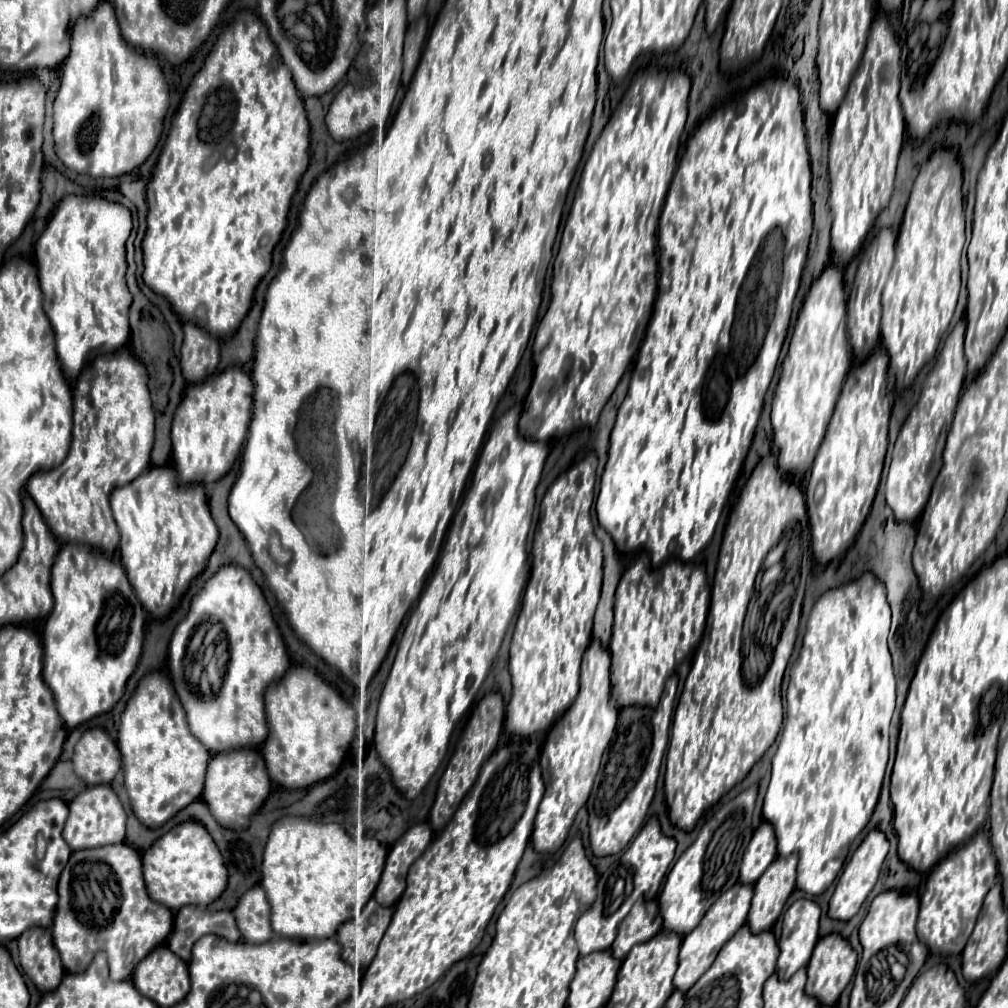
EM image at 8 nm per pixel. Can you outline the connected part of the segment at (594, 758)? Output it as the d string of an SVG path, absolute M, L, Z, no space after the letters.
M590 643L586 655L582 659L582 673L580 673L580 693L572 707L562 715L562 719L550 729L546 743L544 743L544 757L548 759L546 765L546 793L540 803L534 833L532 833L532 847L538 853L556 853L576 819L576 813L586 805L594 779L600 769L600 761L604 751L610 747L618 721L618 709L610 699L610 653L598 643Z

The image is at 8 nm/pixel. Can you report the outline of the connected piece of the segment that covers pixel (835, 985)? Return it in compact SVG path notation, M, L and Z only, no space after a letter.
M832 933L826 935L818 941L818 947L814 949L814 955L808 963L808 983L806 983L806 995L816 999L822 1007L834 1007L838 1003L840 993L846 989L846 985L852 981L854 977L854 969L856 969L856 951L850 947L850 943L846 939L842 939L840 935Z

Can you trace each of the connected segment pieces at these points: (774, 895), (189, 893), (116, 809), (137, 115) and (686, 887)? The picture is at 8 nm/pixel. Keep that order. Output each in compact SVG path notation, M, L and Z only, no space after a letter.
M798 857L776 859L754 885L754 899L748 913L748 927L752 933L770 931L780 917L796 883Z
M184 823L156 841L154 847L144 853L142 869L150 899L170 911L178 911L186 905L206 907L214 903L228 885L222 855L218 855L218 847L214 847L214 841L200 823Z
M106 785L106 787L88 787L82 791L70 805L70 815L64 825L64 841L70 845L72 851L80 849L96 849L104 845L114 845L124 841L126 833L126 813L118 799L118 795Z
M102 1L90 17L78 19L70 37L70 55L60 69L60 89L54 101L54 141L60 161L76 173L120 177L140 167L160 141L168 113L168 83L154 55L134 51L120 35L114 9Z
M748 787L736 799L716 809L702 825L698 839L676 861L658 897L660 917L664 921L666 931L678 933L680 937L688 935L694 927L698 927L700 919L716 903L716 899L738 881L742 855L754 833L752 829L754 801L756 801L756 787Z

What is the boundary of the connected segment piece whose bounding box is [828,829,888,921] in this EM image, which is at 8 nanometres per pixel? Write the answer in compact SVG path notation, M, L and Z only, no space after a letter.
M872 829L866 839L860 843L860 847L852 853L852 857L848 859L846 867L844 867L844 873L840 875L838 879L838 885L836 885L836 891L830 899L830 911L828 911L828 917L830 919L838 919L838 921L850 921L862 907L862 903L866 901L868 893L874 889L876 881L878 881L878 875L880 875L880 867L886 859L886 853L888 853L888 839L884 837L882 831L878 829Z

